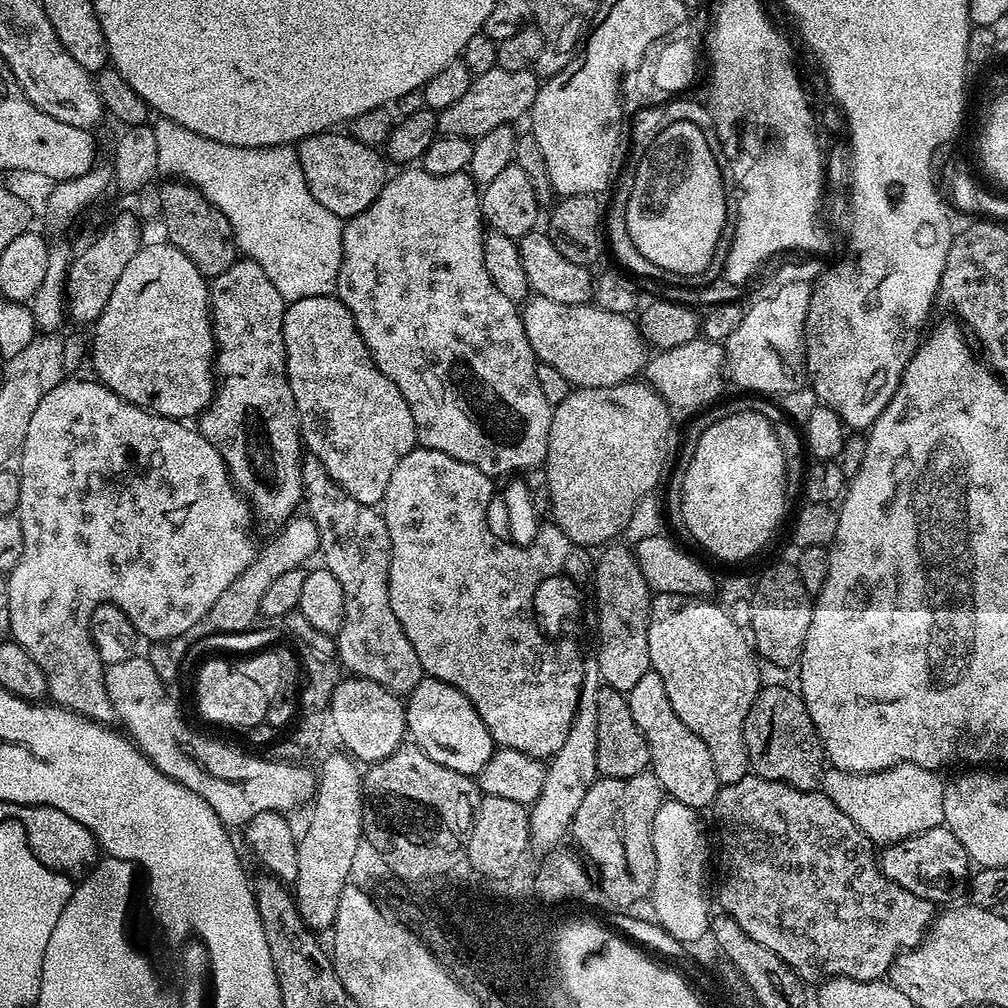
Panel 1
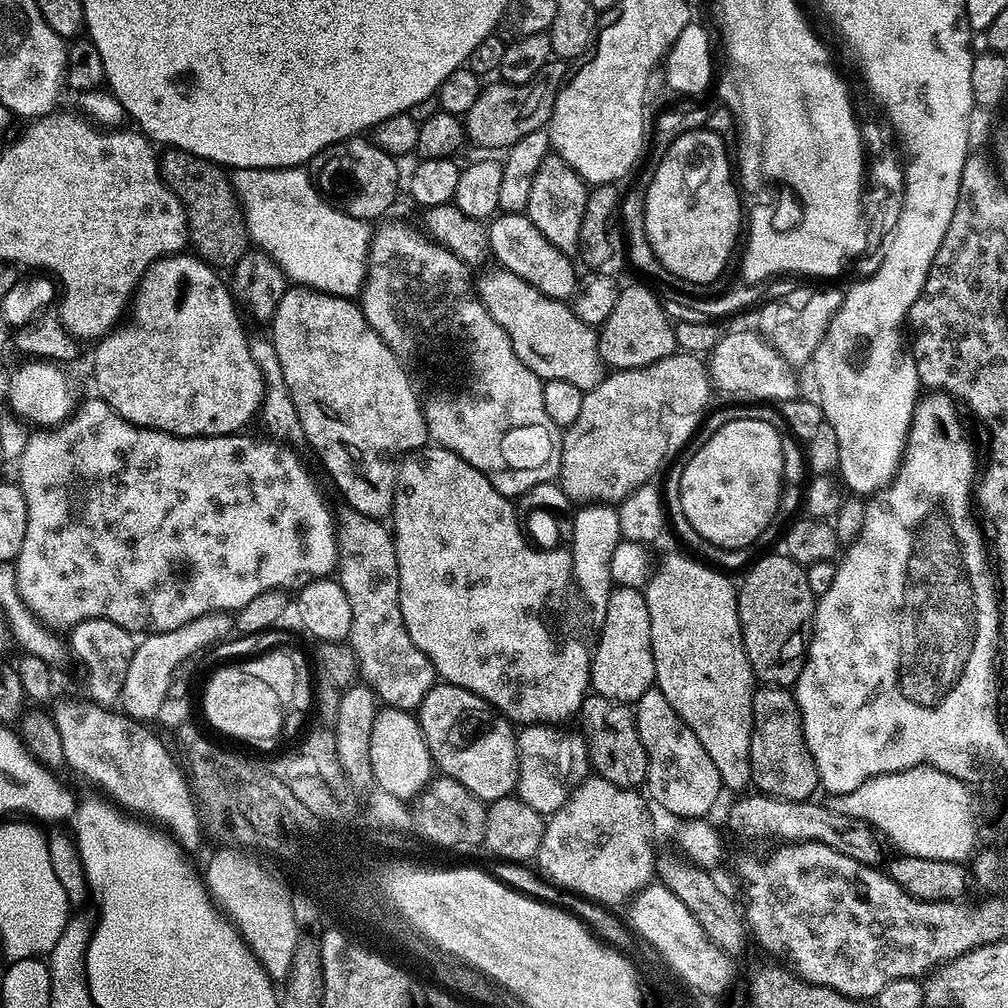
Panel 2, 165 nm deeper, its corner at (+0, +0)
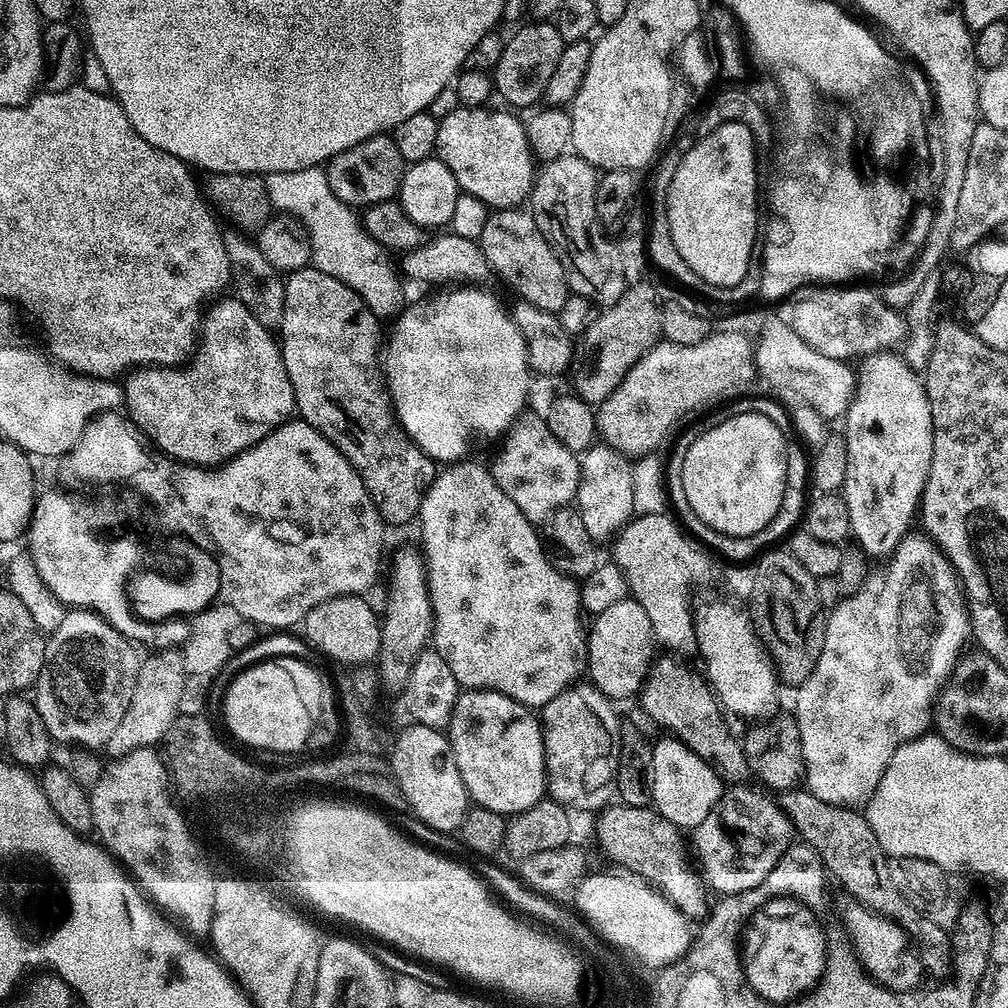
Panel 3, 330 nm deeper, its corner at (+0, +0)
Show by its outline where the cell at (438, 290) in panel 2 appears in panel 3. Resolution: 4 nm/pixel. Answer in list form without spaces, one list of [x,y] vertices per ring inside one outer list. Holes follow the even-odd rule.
[[[518,415],[511,428],[504,433],[502,437],[504,445],[501,446],[496,461],[490,464],[490,471],[494,482],[498,482],[502,494],[506,494],[506,498],[510,498],[510,502],[514,502],[514,506],[518,506],[518,510],[522,510],[522,514],[526,514],[528,520],[544,522],[559,508],[571,505],[575,501],[581,461],[578,459],[577,453],[562,446],[562,442],[558,442],[558,438],[554,438],[554,434],[550,434],[550,426],[543,415],[526,415]]]

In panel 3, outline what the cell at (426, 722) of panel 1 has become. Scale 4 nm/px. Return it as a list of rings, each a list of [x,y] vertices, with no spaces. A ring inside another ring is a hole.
[[[464,690],[459,693],[448,719],[446,735],[458,774],[466,786],[473,805],[494,810],[505,818],[511,818],[522,810],[530,810],[546,796],[546,777],[544,775],[544,733],[540,727],[537,713],[524,704],[506,698],[506,694],[483,690]]]

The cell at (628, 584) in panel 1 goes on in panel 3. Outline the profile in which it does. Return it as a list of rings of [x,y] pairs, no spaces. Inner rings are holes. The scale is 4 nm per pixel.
[[[625,598],[614,602],[614,606],[606,606],[606,610],[595,613],[593,622],[587,629],[588,634],[588,666],[587,679],[592,687],[613,702],[628,700],[643,689],[648,679],[648,669],[654,663],[652,648],[654,637],[650,626],[650,617],[646,610],[638,606],[638,602]]]

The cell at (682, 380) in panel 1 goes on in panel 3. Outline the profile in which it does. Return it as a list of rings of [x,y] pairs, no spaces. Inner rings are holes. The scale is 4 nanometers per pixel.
[[[779,318],[768,320],[760,328],[760,337],[754,340],[754,361],[759,383],[769,388],[777,401],[788,406],[809,407],[829,422],[839,421],[848,411],[856,391],[856,375],[843,360],[818,354],[786,322]]]

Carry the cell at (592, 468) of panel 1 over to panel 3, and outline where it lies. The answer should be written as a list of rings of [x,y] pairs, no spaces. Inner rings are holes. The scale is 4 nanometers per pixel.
[[[716,330],[694,346],[678,346],[664,340],[638,358],[626,378],[599,404],[599,439],[628,458],[655,453],[656,447],[673,435],[672,428],[679,429],[712,409],[743,397],[756,379],[753,341],[740,332]]]

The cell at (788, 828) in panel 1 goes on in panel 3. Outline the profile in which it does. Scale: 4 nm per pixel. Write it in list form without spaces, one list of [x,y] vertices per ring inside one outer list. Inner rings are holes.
[[[853,903],[851,907],[844,920],[844,928],[849,938],[856,943],[854,956],[860,967],[876,983],[897,994],[910,991],[922,977],[922,969],[917,957],[911,951],[907,952],[907,948],[910,948],[909,935],[892,920],[868,911],[863,904]]]

